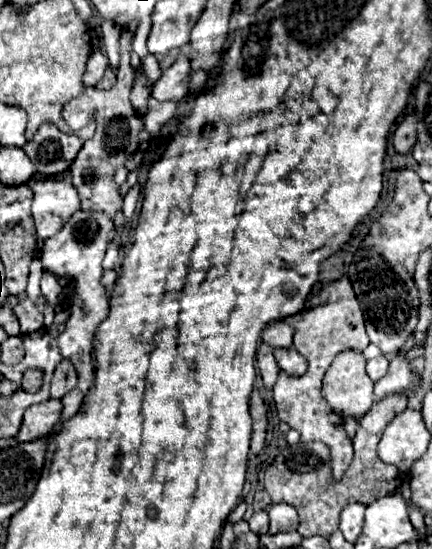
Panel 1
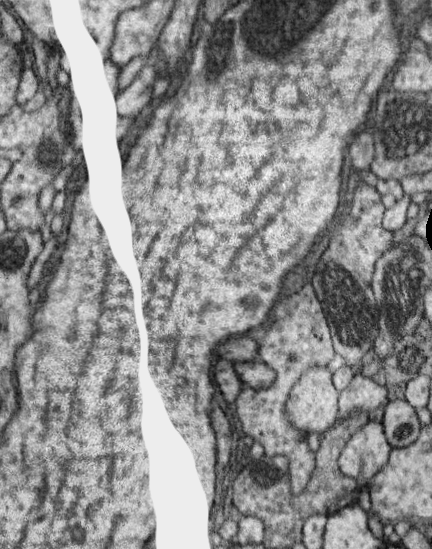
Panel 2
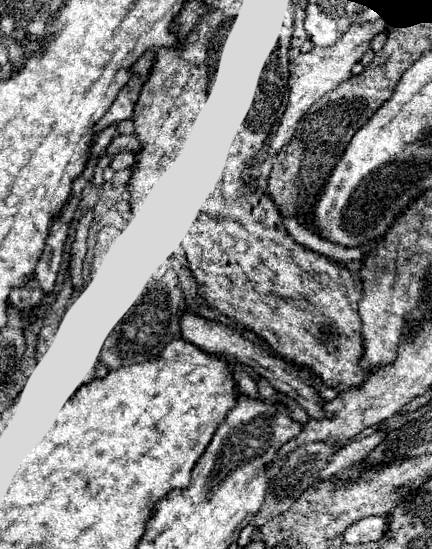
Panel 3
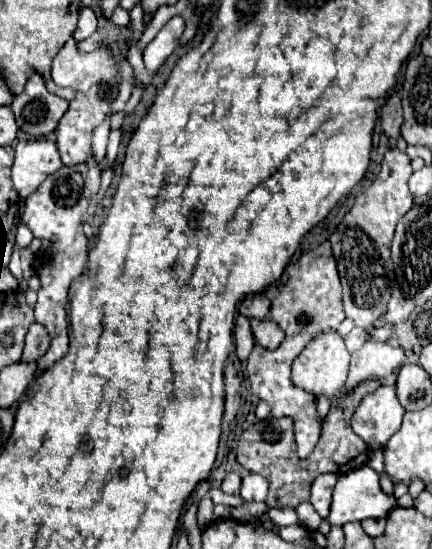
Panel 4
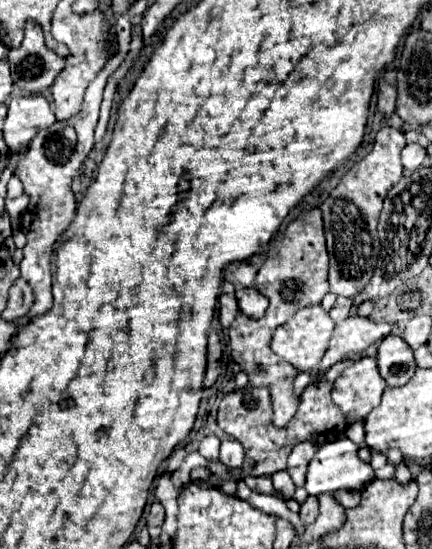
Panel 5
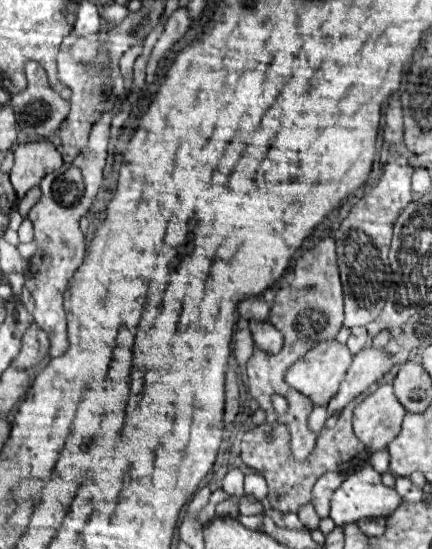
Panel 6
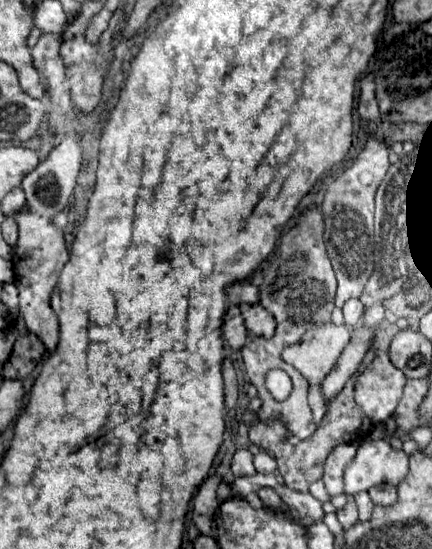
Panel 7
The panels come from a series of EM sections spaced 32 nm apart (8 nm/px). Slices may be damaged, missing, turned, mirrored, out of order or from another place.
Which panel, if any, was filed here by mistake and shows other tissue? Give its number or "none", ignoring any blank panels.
3

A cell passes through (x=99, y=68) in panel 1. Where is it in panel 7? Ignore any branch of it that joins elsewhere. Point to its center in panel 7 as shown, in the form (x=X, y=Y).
(x=50, y=15)

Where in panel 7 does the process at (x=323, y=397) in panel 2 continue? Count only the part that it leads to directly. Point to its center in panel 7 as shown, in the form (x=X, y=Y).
(x=322, y=346)

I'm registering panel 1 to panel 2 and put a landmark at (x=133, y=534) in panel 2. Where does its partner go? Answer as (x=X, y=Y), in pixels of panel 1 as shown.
(x=212, y=510)

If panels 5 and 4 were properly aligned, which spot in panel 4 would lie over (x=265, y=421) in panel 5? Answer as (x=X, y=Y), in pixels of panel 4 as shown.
(x=287, y=454)

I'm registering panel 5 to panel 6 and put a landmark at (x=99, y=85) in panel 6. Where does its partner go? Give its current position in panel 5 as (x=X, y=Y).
(x=96, y=43)

